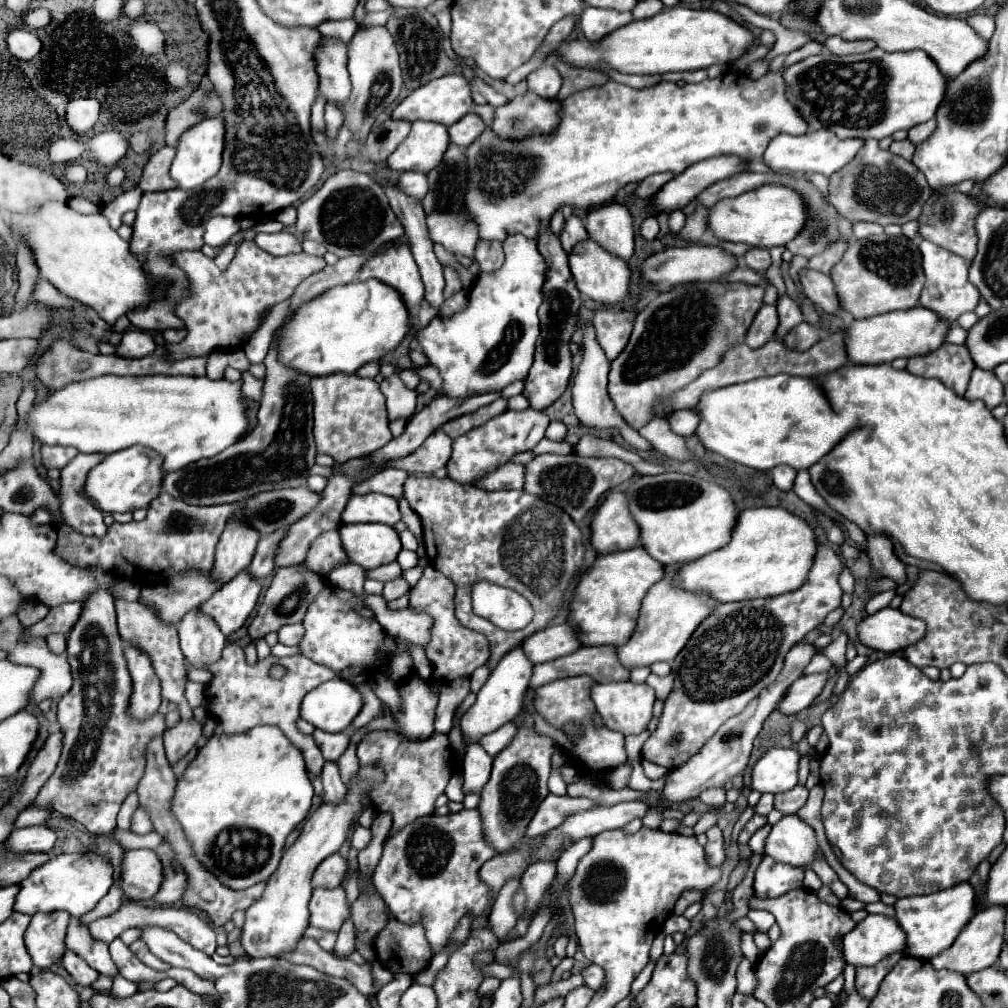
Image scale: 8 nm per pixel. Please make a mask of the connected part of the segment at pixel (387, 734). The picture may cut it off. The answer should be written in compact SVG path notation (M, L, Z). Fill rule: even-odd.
M391 730L369 732L357 744L359 766L379 766L385 776L371 790L371 802L377 812L389 812L393 818L387 838L397 834L407 824L421 816L431 816L435 810L435 800L443 794L447 782L453 776L453 754L445 734L435 732L425 742L409 742Z

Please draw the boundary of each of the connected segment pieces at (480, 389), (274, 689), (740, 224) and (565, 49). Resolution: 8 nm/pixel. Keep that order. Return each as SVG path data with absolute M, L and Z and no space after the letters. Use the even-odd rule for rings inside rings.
M521 234L509 236L503 242L505 264L491 274L477 278L473 288L469 290L469 306L465 312L457 312L451 318L433 318L425 330L417 332L417 340L421 350L427 354L429 362L437 366L443 378L443 394L451 398L499 392L515 380L523 380L533 364L535 340L539 332L537 310L541 306L541 286L545 282L545 260L537 250L535 240L527 240Z
M233 642L225 646L221 660L217 660L217 664L211 664L209 670L213 672L213 680L209 682L209 690L207 690L209 706L211 706L211 714L219 722L223 722L225 734L241 734L255 726L277 726L293 742L293 746L297 746L301 750L307 770L313 776L321 776L321 770L325 766L321 750L313 742L313 736L299 734L295 720L299 718L299 706L301 706L303 696L327 680L341 678L339 672L333 672L327 666L315 664L301 654L289 656L289 658L269 656L269 658L257 660L253 666L249 666L245 662L243 648ZM273 666L283 666L285 676L273 678L269 674Z
M779 184L745 192L737 196L737 200L723 198L711 206L707 214L707 226L717 242L745 242L761 248L787 244L801 230L801 224L805 224L805 204L801 204L801 196Z
M673 6L649 20L633 20L633 24L619 28L619 32L613 32L603 42L587 42L575 38L563 40L557 52L571 66L589 66L605 60L611 68L625 74L665 74L735 62L755 44L757 40L753 34L725 14Z

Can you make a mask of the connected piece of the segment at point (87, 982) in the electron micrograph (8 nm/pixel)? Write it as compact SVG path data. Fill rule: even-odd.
M65 952L61 964L65 966L65 970L73 976L73 980L79 984L79 986L91 986L97 978L99 978L99 972L93 970L89 964L85 964L79 956L75 956L73 952Z

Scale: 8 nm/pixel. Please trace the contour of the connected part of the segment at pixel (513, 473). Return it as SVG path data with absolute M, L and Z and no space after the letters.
M503 464L497 470L489 472L487 476L483 476L481 480L475 480L473 486L487 490L487 492L495 492L495 490L511 490L523 488L523 466L521 464Z

